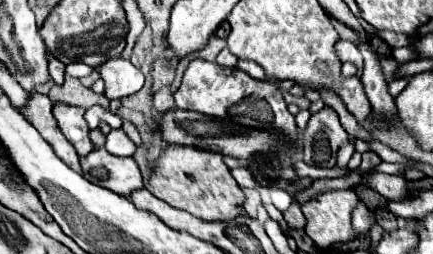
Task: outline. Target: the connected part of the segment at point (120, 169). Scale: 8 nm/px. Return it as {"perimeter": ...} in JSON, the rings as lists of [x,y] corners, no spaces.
{"perimeter":[[[97,148],[87,156],[79,156],[79,162],[83,172],[93,172],[95,168],[103,168],[107,176],[99,178],[97,184],[119,196],[129,196],[131,192],[143,188],[143,178],[131,156],[119,158],[119,156],[107,154],[105,148]]]}

